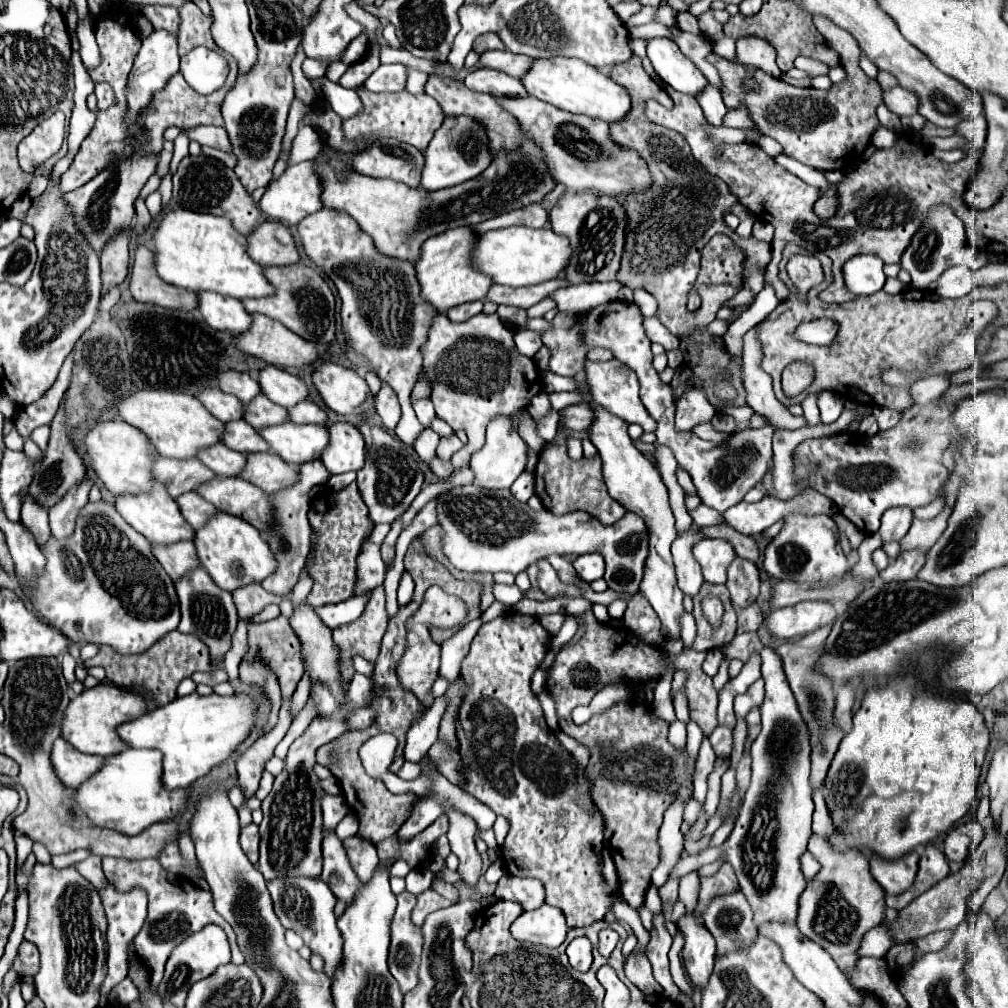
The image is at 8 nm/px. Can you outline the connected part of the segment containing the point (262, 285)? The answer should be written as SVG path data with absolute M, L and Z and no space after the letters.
M169 210L155 230L155 266L165 282L191 292L209 290L237 300L273 294L273 286L267 282L263 268L247 254L247 238L237 234L227 218L213 214Z

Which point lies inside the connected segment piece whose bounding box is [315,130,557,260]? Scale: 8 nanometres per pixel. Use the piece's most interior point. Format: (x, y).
(399, 219)

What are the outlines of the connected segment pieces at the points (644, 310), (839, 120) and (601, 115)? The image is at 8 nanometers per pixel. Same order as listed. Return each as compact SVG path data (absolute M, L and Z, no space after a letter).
M641 288L633 290L633 294L635 294L633 302L639 306L641 314L643 314L645 318L647 318L647 316L655 316L655 312L657 312L657 302L655 302L655 298L653 298L649 292L641 290Z
M813 16L813 24L825 36L829 46L839 52L841 64L847 70L847 80L841 84L833 84L829 90L795 88L781 78L773 78L761 70L755 70L755 82L759 84L759 90L743 92L747 70L741 64L729 62L715 52L707 56L707 62L711 62L719 72L725 104L729 104L731 108L745 104L759 132L777 140L783 146L783 154L801 164L827 172L841 170L841 162L859 158L859 154L867 148L873 132L879 126L875 108L883 102L883 90L877 80L867 78L865 72L859 68L861 48L849 36L849 32L835 26L825 16Z
M549 58L549 60L535 60L533 68L523 78L525 88L531 96L549 102L565 112L571 114L585 114L591 118L605 120L607 124L621 122L631 110L629 92L613 82L609 76L601 74L597 68L577 60L577 58Z

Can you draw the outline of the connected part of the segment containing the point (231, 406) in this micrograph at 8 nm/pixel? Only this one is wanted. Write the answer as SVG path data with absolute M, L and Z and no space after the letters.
M211 388L211 390L203 390L199 394L195 394L205 408L219 418L221 422L231 422L231 420L241 420L243 418L243 402L239 398L235 398L233 394L225 394L219 388Z

